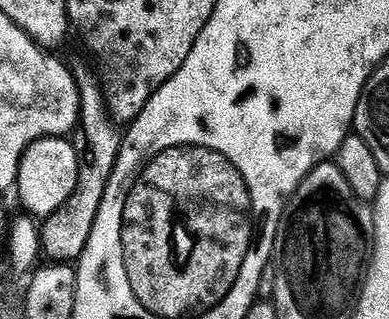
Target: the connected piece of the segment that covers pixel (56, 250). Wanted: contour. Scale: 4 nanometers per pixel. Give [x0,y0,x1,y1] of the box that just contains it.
[40,65,124,260]

